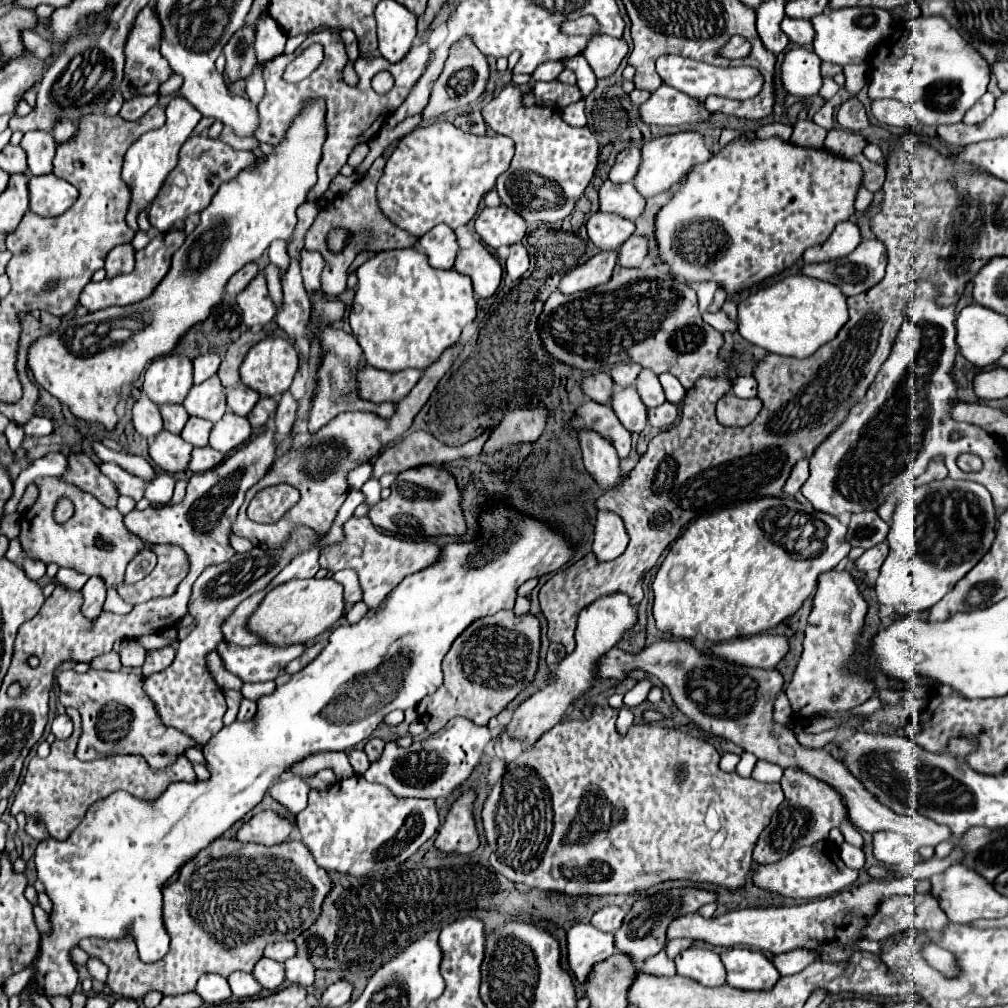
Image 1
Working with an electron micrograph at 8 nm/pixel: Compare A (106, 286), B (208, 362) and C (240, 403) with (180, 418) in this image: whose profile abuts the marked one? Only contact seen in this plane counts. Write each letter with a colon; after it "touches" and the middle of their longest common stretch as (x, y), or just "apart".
A: apart
B: apart
C: apart

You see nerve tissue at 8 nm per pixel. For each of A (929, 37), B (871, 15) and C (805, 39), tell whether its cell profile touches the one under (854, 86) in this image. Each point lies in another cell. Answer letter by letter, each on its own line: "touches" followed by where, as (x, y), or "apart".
A: touches (869, 73)
B: touches (855, 64)
C: apart

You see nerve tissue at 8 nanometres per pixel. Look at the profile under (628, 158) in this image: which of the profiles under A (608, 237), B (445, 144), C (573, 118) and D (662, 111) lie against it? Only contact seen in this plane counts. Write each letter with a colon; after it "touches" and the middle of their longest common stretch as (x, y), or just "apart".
A: apart
B: apart
C: apart
D: apart

